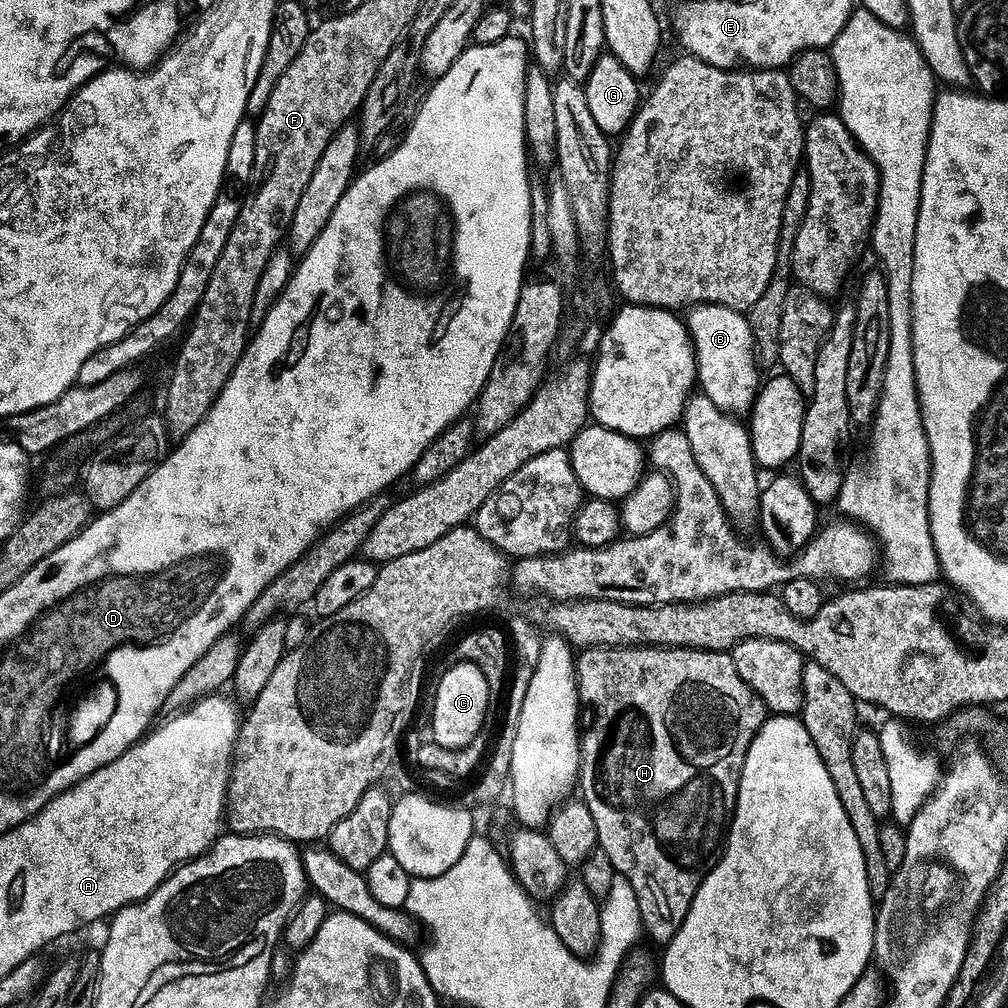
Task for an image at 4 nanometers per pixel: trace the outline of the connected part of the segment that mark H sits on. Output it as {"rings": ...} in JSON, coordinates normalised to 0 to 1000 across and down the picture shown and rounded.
{"rings":[[[584,643],[574,648],[571,657],[571,677],[575,680],[575,697],[587,702],[591,702],[591,715],[587,718],[587,723],[582,723],[581,729],[577,734],[578,750],[575,760],[574,781],[579,781],[577,793],[579,799],[585,804],[585,808],[589,808],[589,816],[593,819],[593,831],[595,832],[594,842],[601,845],[605,855],[611,860],[612,866],[623,872],[625,879],[629,879],[629,887],[633,887],[633,895],[635,896],[635,915],[640,926],[647,928],[647,933],[654,938],[661,938],[673,927],[673,923],[677,919],[677,915],[681,915],[681,907],[685,907],[685,899],[688,895],[688,891],[692,887],[692,883],[696,879],[696,875],[706,865],[707,859],[710,858],[712,850],[715,848],[718,834],[722,827],[722,818],[726,815],[726,808],[730,804],[730,793],[732,792],[732,784],[734,783],[734,773],[736,772],[736,760],[740,760],[740,748],[744,744],[744,740],[748,736],[748,732],[753,728],[754,721],[758,719],[759,714],[763,713],[764,707],[759,702],[756,692],[752,692],[752,688],[748,688],[748,685],[744,685],[744,681],[740,681],[740,677],[736,677],[736,673],[732,673],[732,661],[728,661],[728,653],[720,647],[701,647],[700,645],[688,645],[688,643]]]}

